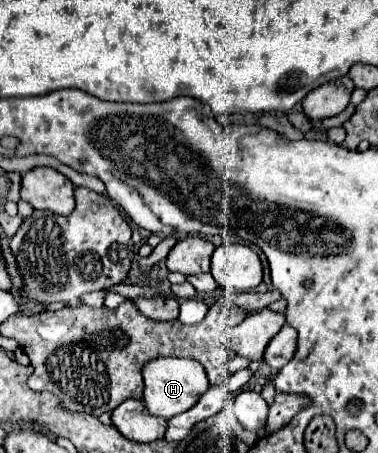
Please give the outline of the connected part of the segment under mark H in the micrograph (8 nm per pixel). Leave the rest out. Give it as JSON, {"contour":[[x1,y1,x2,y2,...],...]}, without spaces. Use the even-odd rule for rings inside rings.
{"contour":[[156,358,144,366,144,404,152,416,170,420,172,416,190,410,200,396,210,388,204,368,190,358]]}

